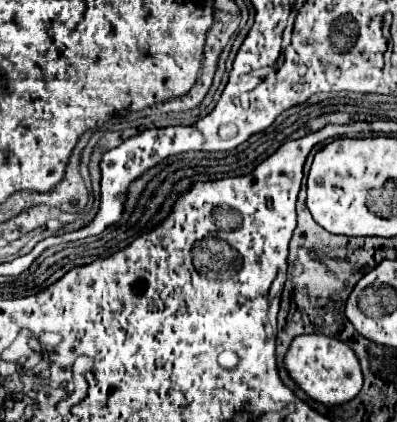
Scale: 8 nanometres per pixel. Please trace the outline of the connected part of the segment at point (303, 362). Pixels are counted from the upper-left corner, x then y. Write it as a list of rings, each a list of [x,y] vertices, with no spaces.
[[[300,335],[292,341],[284,363],[286,363],[290,377],[314,401],[320,401],[324,405],[344,403],[344,401],[352,399],[354,395],[358,395],[358,391],[362,389],[364,379],[362,379],[362,369],[360,369],[358,357],[346,343],[342,343],[338,339],[332,339],[326,335]]]

